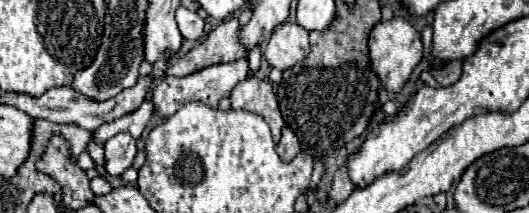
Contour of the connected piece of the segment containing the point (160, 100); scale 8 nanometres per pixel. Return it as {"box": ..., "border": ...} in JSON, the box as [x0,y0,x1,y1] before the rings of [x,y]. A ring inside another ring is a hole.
{"box":[152,56,250,118],"border":[[[248,56],[246,58],[240,58],[236,62],[230,62],[230,64],[214,64],[214,66],[208,66],[204,70],[198,70],[190,76],[184,76],[184,78],[176,78],[176,76],[164,76],[154,88],[152,88],[152,102],[154,102],[154,112],[162,118],[168,118],[172,116],[174,112],[178,112],[182,108],[182,104],[188,104],[188,102],[202,102],[210,108],[218,108],[218,102],[226,96],[230,96],[232,88],[242,82],[246,76],[248,76],[250,68],[248,68]]]}

